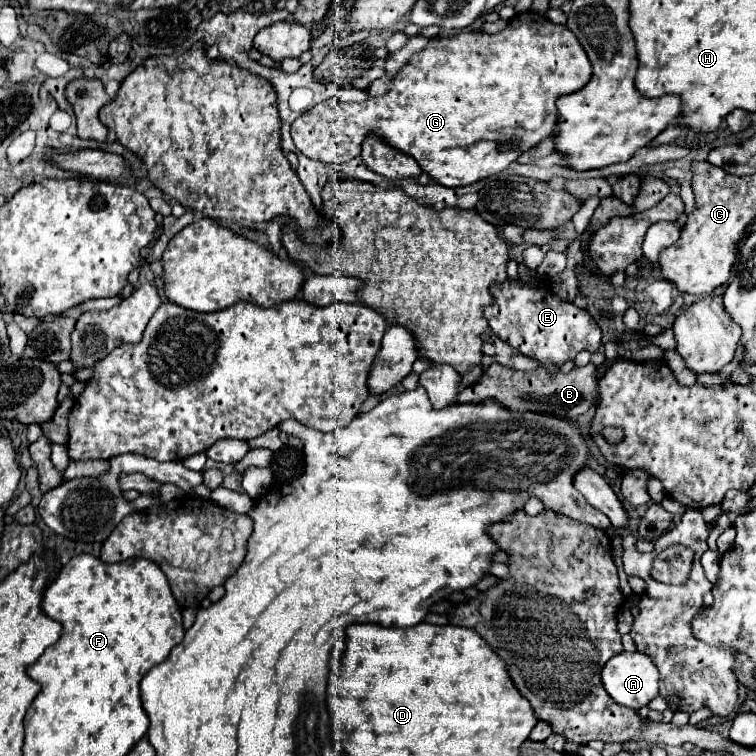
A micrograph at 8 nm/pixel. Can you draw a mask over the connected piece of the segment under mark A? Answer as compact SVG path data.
M641 651L611 657L601 671L601 681L615 703L631 709L641 709L659 695L659 669Z

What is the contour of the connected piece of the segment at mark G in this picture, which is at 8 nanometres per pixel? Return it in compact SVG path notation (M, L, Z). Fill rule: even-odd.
M525 11L515 15L503 31L493 35L465 31L453 37L433 39L395 75L385 97L373 97L363 103L327 99L301 115L293 123L291 135L303 155L325 163L347 163L361 153L363 137L375 131L381 133L389 145L411 155L435 183L463 187L507 169L519 155L547 137L555 137L555 101L561 95L583 89L589 83L591 73L593 69L585 49L565 25L545 19L541 13Z

